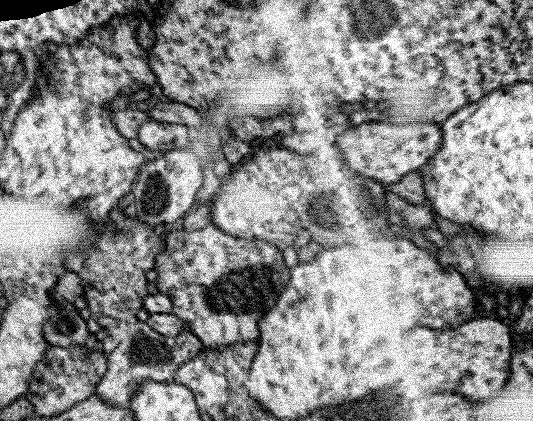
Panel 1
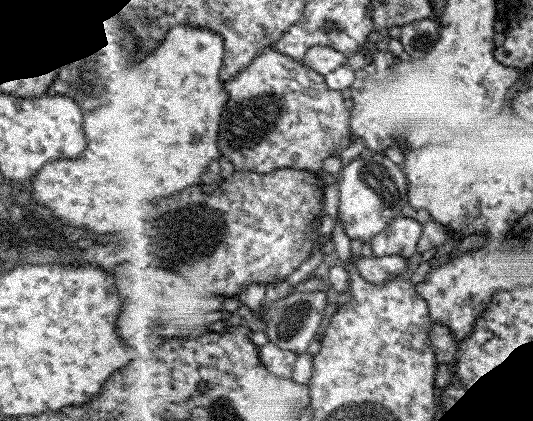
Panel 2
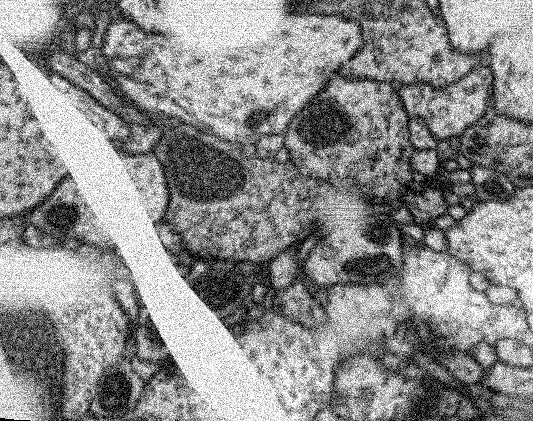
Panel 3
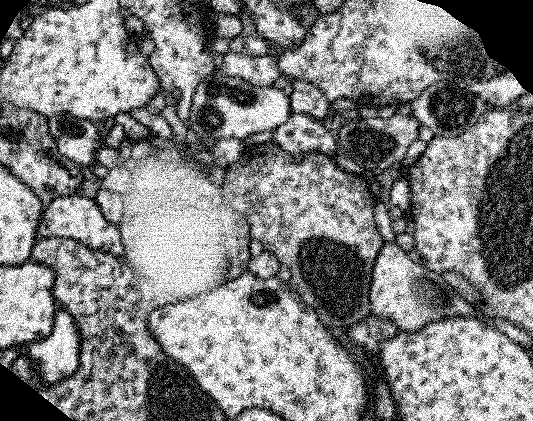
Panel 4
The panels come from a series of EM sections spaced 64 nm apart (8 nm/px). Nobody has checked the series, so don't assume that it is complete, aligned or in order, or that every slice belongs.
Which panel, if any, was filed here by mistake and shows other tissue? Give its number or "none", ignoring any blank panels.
none

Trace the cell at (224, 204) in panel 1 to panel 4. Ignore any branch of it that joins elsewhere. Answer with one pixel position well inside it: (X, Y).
(317, 219)

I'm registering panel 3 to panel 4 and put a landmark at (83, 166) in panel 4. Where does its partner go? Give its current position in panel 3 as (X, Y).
(459, 160)

